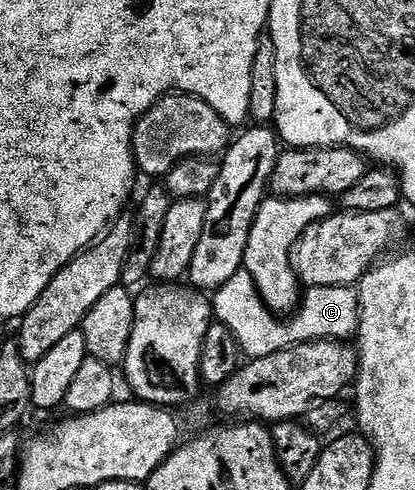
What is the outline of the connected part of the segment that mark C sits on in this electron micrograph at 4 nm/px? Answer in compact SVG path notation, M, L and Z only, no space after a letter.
M243 270L232 274L232 278L228 278L228 282L213 293L212 312L217 323L228 326L228 330L236 334L236 342L240 342L243 353L259 360L293 344L308 344L312 340L349 341L358 330L358 293L350 286L306 288L293 315L283 318L262 300L254 275Z

